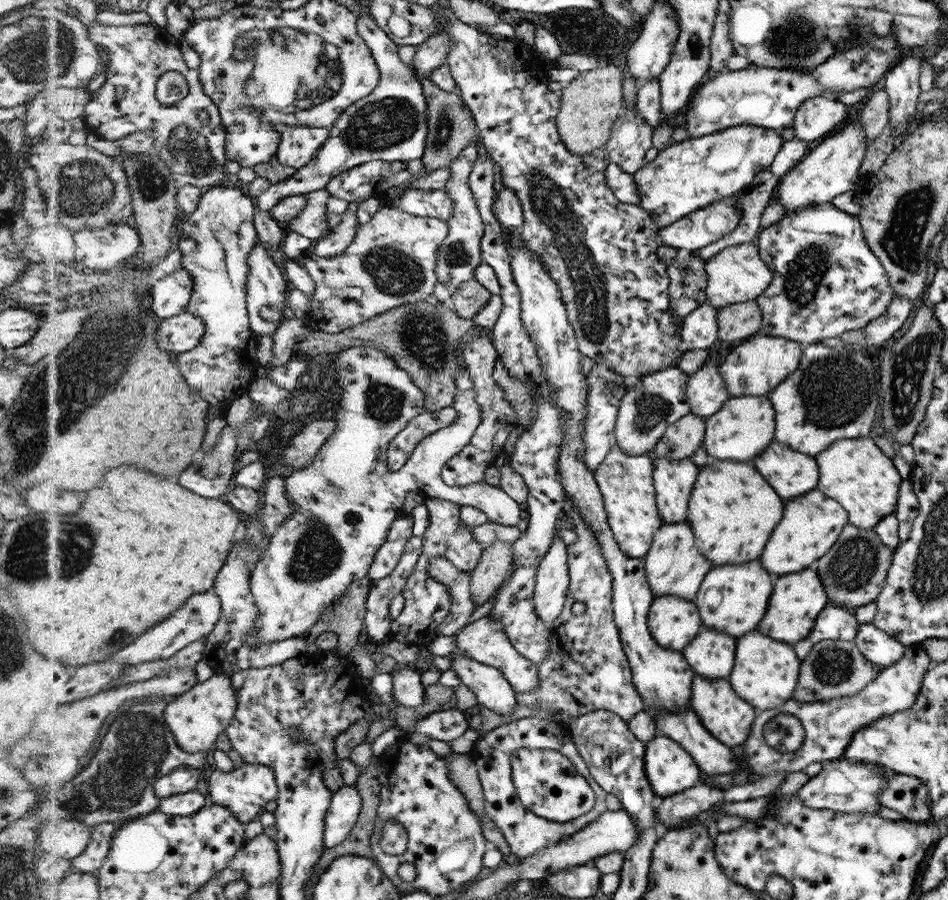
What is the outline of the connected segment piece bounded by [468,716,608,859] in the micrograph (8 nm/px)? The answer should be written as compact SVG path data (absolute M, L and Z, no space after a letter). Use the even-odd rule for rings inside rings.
M532 716L511 721L509 724L500 725L487 733L481 734L468 754L477 766L477 773L479 774L483 795L485 796L485 814L496 824L506 842L508 842L515 859L528 858L537 852L543 852L545 848L557 844L563 838L573 836L575 832L579 832L579 830L594 821L595 818L608 811L606 807L607 791L594 780L590 768L588 768L588 762L579 753L578 746L576 746L576 742L571 737L569 729L562 724L553 724L550 720ZM519 748L552 749L567 756L595 792L593 809L565 823L554 822L529 811L523 805L511 776L511 752L515 752Z

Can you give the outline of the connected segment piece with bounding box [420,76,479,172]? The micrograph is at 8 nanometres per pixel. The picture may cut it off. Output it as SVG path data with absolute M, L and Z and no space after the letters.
M428 77L422 80L423 94L426 96L430 132L426 140L426 152L421 161L427 172L439 168L448 169L453 161L460 156L467 146L472 143L474 136L479 134L474 115L468 110L466 103L458 92L448 92L434 84Z

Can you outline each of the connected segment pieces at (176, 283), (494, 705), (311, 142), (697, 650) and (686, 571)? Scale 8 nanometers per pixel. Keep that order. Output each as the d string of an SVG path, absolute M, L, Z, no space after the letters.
M183 268L153 285L153 312L160 320L165 320L186 311L194 296L195 278L187 268Z
M458 652L449 654L449 657L452 660L451 670L464 686L474 692L481 706L500 715L513 712L517 704L516 692L500 670L475 662Z
M285 127L277 157L282 164L299 170L317 156L329 136L326 128Z
M704 627L682 650L696 675L709 679L728 679L735 667L738 640L728 633Z
M687 522L662 525L645 556L647 578L655 598L666 595L690 600L696 598L700 584L703 584L702 580L714 568L711 560L701 553L697 543L696 536Z

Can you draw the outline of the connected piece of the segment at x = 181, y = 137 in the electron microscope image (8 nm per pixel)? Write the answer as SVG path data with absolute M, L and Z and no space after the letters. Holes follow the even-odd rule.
M96 21L89 28L92 40L104 47L110 54L110 64L105 70L106 82L94 97L94 105L88 106L76 133L88 138L104 138L117 141L131 137L140 131L152 131L155 134L154 151L168 161L175 179L180 185L192 184L202 188L216 188L220 180L226 178L226 164L230 161L227 153L227 129L223 123L220 107L205 90L200 69L188 65L184 57L181 39L169 28L158 24L108 26ZM180 71L191 84L191 93L182 102L166 106L157 95L159 80L164 73Z

